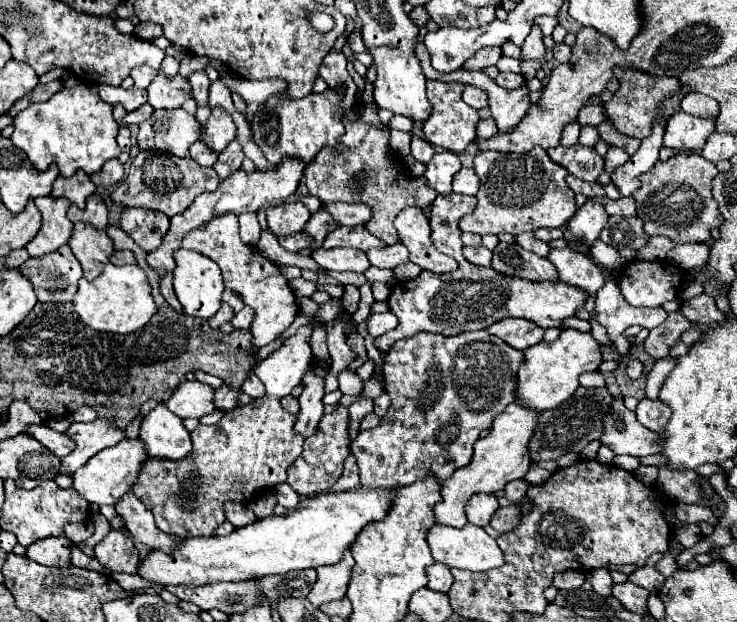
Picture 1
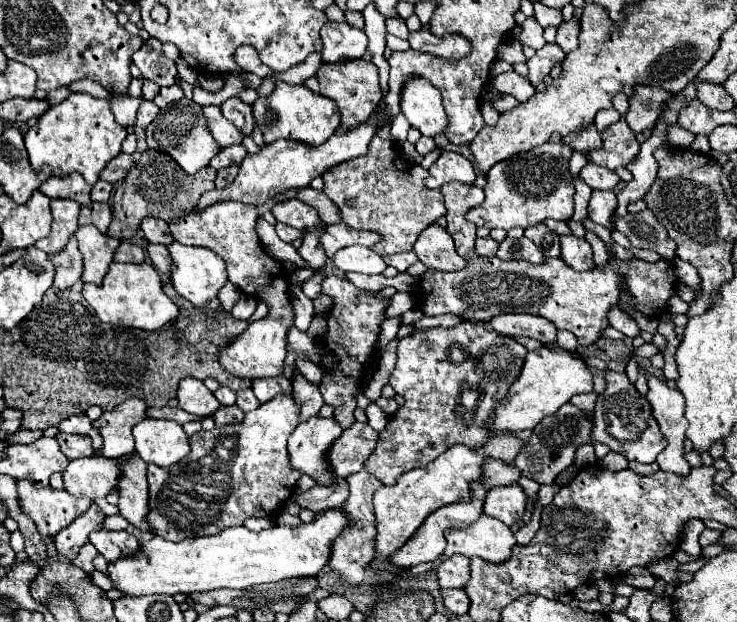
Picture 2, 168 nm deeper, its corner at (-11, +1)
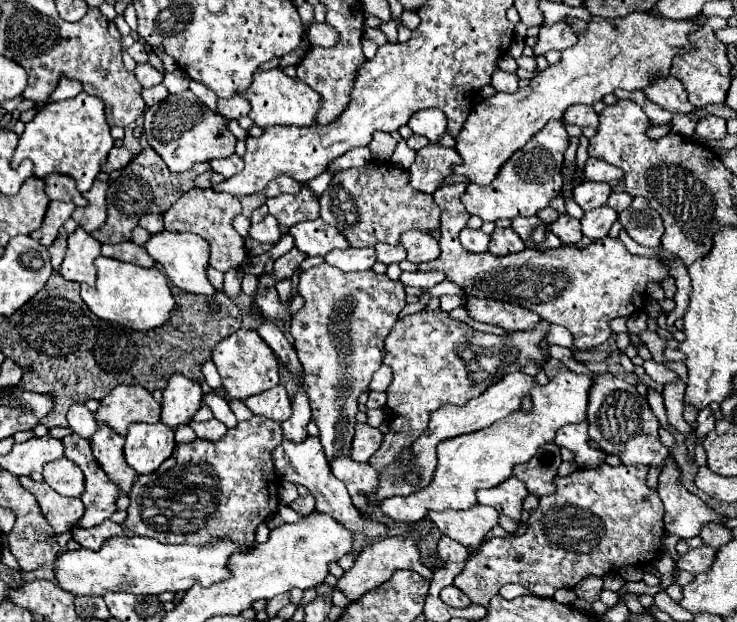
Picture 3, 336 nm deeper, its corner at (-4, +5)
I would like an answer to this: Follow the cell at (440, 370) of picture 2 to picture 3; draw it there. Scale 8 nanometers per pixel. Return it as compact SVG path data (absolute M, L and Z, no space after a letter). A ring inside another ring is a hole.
M422 310L418 314L412 314L412 316L398 320L396 326L392 328L392 332L388 334L386 354L382 360L386 366L392 368L392 374L394 374L394 380L386 390L386 394L388 394L386 408L392 410L392 420L388 424L390 430L388 430L388 434L384 434L384 440L382 440L376 456L372 456L368 460L368 464L376 472L384 472L384 468L394 462L406 464L406 466L412 464L412 460L414 460L412 444L428 426L430 412L436 412L440 406L446 406L446 404L462 406L468 400L480 396L480 392L484 392L492 384L496 384L508 372L520 370L520 366L532 366L534 360L540 360L538 342L548 334L548 326L550 324L544 322L540 328L534 328L532 332L510 332L506 336L494 336L494 334L474 330L468 324L450 318L450 314L446 314L442 310L438 310L438 312L424 312Z

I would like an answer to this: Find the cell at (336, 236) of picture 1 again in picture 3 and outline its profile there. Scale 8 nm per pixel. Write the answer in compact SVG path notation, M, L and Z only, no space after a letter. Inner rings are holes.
M316 218L310 222L300 222L290 228L294 236L294 244L298 250L306 252L308 256L326 256L334 248L348 248L348 240L338 228L324 224L324 220Z

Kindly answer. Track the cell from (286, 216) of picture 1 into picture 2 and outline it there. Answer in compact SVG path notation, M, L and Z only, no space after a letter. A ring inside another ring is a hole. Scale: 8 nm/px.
M293 198L287 202L279 202L271 208L273 216L283 222L283 224L291 224L297 230L303 228L313 228L319 224L319 214L315 212L315 208L311 208L309 204L303 204L301 200Z

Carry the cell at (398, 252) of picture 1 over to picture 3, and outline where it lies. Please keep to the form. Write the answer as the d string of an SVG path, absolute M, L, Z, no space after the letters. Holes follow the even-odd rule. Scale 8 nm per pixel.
M378 244L376 254L378 254L378 262L382 264L394 264L406 258L406 250L402 246L390 246L390 244Z

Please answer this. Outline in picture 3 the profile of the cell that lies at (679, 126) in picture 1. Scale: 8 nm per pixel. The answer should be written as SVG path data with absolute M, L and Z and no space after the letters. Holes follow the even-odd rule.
M662 78L658 80L656 84L648 86L646 90L646 96L652 98L658 106L662 106L664 110L672 112L672 114L694 114L698 108L692 106L688 102L688 96L686 96L686 90L682 88L680 80L676 78Z

